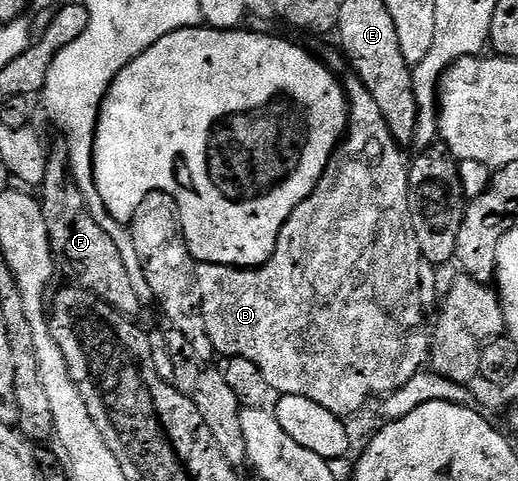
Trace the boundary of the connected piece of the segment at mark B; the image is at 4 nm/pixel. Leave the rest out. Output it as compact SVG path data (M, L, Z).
M350 75L344 81L346 91L346 100L350 107L350 121L346 125L346 136L340 142L340 148L331 157L328 167L322 172L322 178L318 180L318 186L312 191L312 195L308 195L308 199L304 199L304 203L300 203L296 207L296 211L292 211L292 215L288 215L288 219L284 223L284 227L280 231L280 235L276 239L276 247L272 251L270 258L253 269L240 269L232 265L208 265L205 263L199 264L196 268L196 279L200 287L200 299L202 300L202 314L204 315L204 327L208 327L208 335L210 343L215 354L223 353L223 358L229 359L239 357L240 359L248 359L248 363L256 363L256 367L260 367L260 372L263 373L264 379L268 383L268 387L278 395L300 395L312 399L312 403L320 403L320 407L328 407L328 411L332 411L337 417L350 419L353 413L358 413L373 397L383 399L389 397L390 394L404 387L409 380L417 375L419 370L427 364L430 356L431 334L422 326L422 293L418 290L418 284L422 281L422 268L424 262L422 260L422 252L420 251L420 243L416 239L416 231L412 227L412 211L410 210L410 171L408 168L408 157L405 157L403 146L395 141L394 137L388 131L388 123L384 123L384 115L380 111L380 106L376 104L376 99L372 99L372 95L368 91L368 87L364 87L364 83L359 77Z

